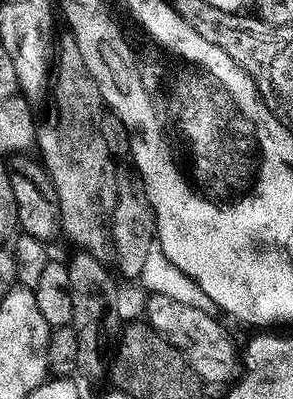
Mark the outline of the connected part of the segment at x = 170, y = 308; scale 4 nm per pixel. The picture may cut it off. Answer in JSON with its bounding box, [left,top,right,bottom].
[147,294,241,383]

